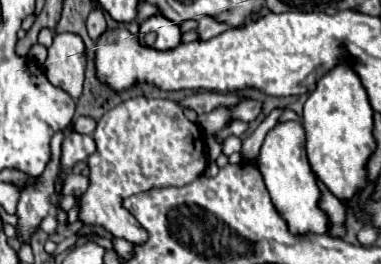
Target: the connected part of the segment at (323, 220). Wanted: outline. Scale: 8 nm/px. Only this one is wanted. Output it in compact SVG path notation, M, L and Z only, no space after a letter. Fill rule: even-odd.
M299 122L277 124L265 138L257 162L277 212L285 218L291 234L329 234L331 220L321 208L321 190L305 158L305 130Z

